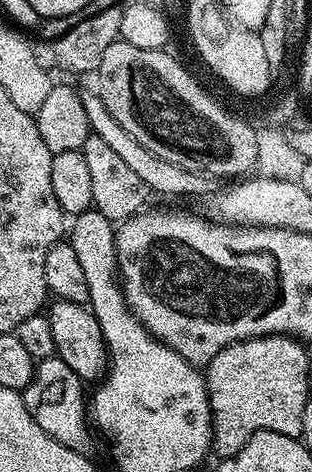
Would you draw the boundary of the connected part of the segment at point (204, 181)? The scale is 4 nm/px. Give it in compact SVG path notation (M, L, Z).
M97 71L81 75L78 82L80 82L78 90L81 103L84 104L88 115L91 131L100 136L102 140L107 141L107 145L110 145L111 149L114 149L115 153L119 154L119 157L123 158L123 161L140 175L140 180L144 180L144 184L150 191L155 195L195 194L199 200L215 193L216 182L213 177L203 176L199 170L185 170L180 164L172 164L172 160L164 160L160 156L148 152L148 148L144 148L144 144L140 144L140 140L136 140L124 131L123 126L108 112L107 105L104 104L100 76Z

